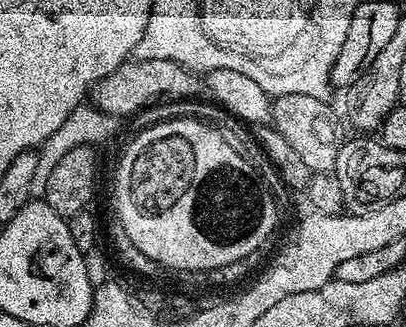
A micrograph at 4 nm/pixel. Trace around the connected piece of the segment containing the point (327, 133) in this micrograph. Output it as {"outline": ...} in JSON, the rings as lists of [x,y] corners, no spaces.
{"outline":[[[280,93],[273,98],[270,106],[272,125],[278,129],[293,150],[315,174],[333,170],[338,148],[343,143],[344,134],[338,130],[338,117],[328,102],[313,93]]]}

